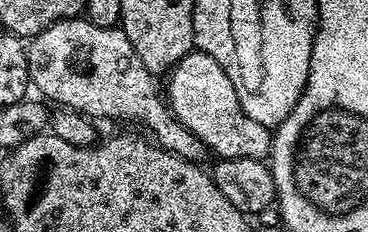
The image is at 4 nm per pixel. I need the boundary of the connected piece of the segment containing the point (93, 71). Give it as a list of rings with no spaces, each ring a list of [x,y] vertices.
[[[83,16],[65,17],[64,20],[46,27],[38,36],[31,38],[26,48],[28,50],[28,80],[34,89],[41,93],[37,93],[41,98],[49,102],[57,101],[55,103],[57,106],[72,109],[75,113],[82,113],[93,119],[109,117],[112,121],[124,121],[129,117],[130,120],[145,125],[149,129],[147,132],[154,138],[155,144],[174,155],[197,163],[204,163],[204,160],[210,157],[210,150],[202,143],[202,139],[198,139],[194,131],[190,131],[172,114],[167,100],[162,96],[161,86],[160,89],[156,86],[157,78],[148,70],[146,63],[138,59],[138,51],[134,51],[123,29],[98,27]]]

